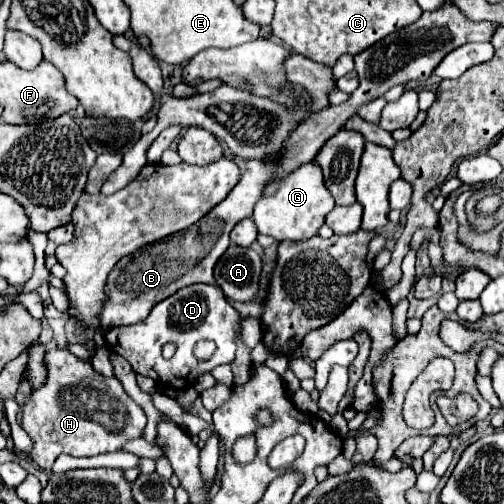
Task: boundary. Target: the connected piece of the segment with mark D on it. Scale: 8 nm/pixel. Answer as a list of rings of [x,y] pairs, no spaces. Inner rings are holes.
[[[189,285],[179,289],[151,309],[149,317],[125,327],[115,327],[107,331],[105,339],[111,345],[111,351],[125,357],[133,371],[139,375],[147,375],[155,381],[167,385],[193,385],[197,377],[213,371],[217,365],[231,363],[235,357],[235,341],[241,331],[241,315],[229,305],[223,291],[215,285]],[[199,339],[211,339],[217,343],[217,353],[209,361],[197,361],[193,355],[193,347]],[[165,343],[175,345],[175,355],[171,359],[161,357],[161,347]]]

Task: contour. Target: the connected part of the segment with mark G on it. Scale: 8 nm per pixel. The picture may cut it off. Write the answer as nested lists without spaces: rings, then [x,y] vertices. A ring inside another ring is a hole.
[[[305,163],[281,181],[267,185],[265,195],[259,199],[253,211],[253,223],[259,233],[271,235],[275,241],[305,241],[317,235],[325,223],[325,215],[335,207],[331,193],[323,183],[323,173],[317,165]]]

